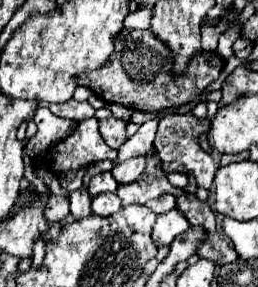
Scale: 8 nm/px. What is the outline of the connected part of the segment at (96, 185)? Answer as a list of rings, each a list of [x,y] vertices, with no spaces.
[[[107,171],[107,173],[93,175],[93,177],[91,177],[91,181],[89,181],[87,191],[89,191],[91,199],[93,199],[93,197],[95,197],[95,195],[99,195],[99,193],[107,193],[107,191],[115,193],[115,191],[117,191],[117,187],[119,187],[119,185],[117,185],[117,181],[113,179],[111,171]]]

